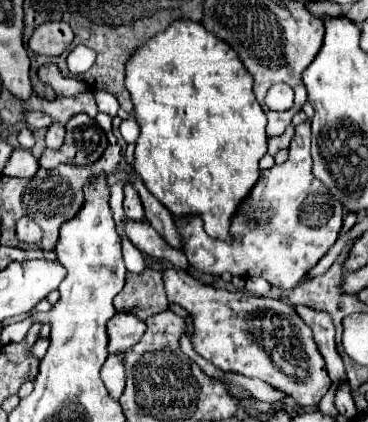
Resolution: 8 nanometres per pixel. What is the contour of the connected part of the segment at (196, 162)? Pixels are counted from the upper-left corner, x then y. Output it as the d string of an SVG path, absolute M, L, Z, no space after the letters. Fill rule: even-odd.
M175 20L175 24L169 24L169 28L165 28L165 32L159 32L157 36L151 36L145 44L141 44L141 48L137 48L137 52L133 52L133 56L125 62L125 88L131 94L131 100L133 100L133 106L135 106L133 114L135 114L135 120L139 122L139 130L141 130L141 134L137 138L137 144L135 144L135 172L143 178L149 192L169 212L173 212L177 216L199 214L205 222L205 232L211 238L229 240L229 224L231 224L233 212L237 210L237 204L249 194L253 184L257 182L257 178L259 178L259 160L267 152L267 134L265 134L267 118L265 118L257 98L253 96L253 78L249 76L249 72L241 64L241 58L223 40L217 40L211 32L207 32L203 24L193 22L193 20Z

